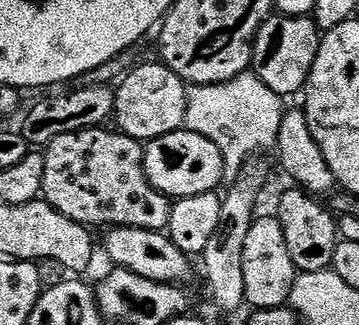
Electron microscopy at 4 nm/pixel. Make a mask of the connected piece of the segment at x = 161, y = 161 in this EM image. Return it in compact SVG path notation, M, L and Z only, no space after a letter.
M183 128L145 145L145 174L151 187L158 189L165 197L180 199L220 190L227 170L223 155L219 155L219 147L215 147L211 139Z

